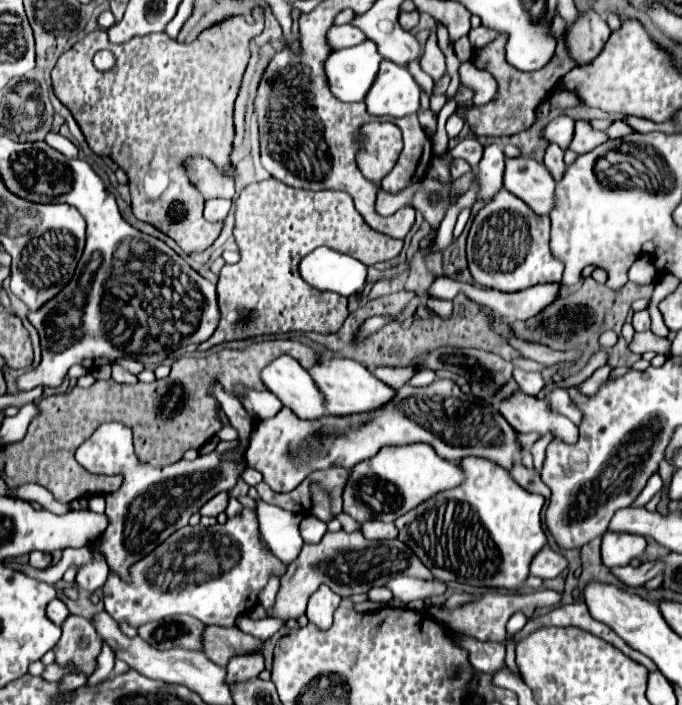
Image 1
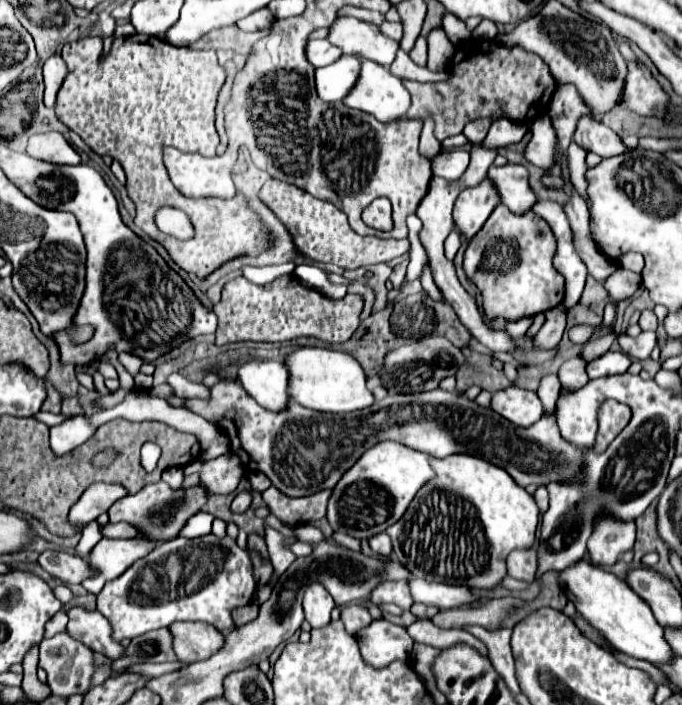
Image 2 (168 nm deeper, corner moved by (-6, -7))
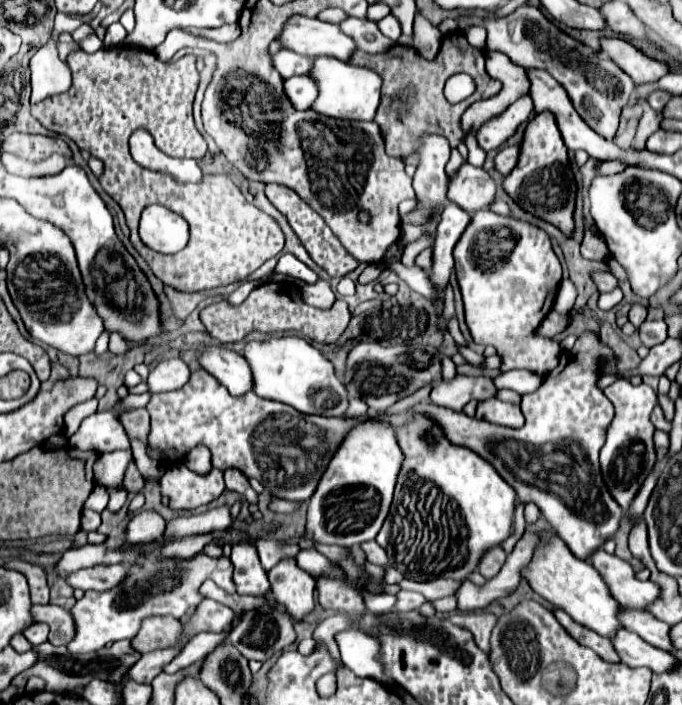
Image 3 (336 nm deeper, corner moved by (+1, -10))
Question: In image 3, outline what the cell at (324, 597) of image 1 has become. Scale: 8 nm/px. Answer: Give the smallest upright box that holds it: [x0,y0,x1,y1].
[269,558,315,620]

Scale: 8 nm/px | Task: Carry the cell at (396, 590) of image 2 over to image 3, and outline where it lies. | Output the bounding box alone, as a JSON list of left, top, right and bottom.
[397,590,425,612]

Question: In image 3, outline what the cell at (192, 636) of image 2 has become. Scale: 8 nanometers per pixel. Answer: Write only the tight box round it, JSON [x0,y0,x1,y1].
[131,616,181,654]

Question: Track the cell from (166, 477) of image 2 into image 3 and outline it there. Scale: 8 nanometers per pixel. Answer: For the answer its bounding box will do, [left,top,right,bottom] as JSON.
[127,512,165,544]

